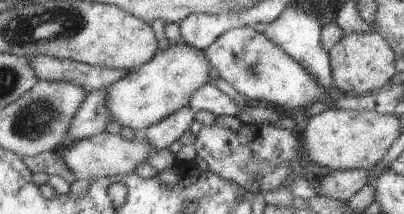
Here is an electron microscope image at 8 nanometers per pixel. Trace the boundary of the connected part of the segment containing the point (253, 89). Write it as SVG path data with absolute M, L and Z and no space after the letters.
M253 26L224 31L204 53L209 63L219 71L220 77L249 103L293 111L329 97L330 93L319 85L315 75L311 75L305 67L301 67L293 57L271 43L264 33L257 32Z

